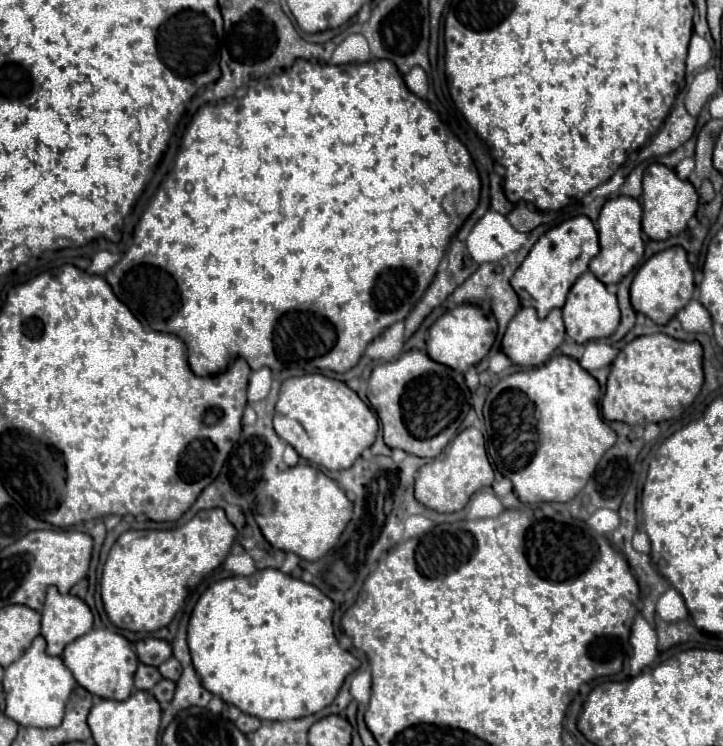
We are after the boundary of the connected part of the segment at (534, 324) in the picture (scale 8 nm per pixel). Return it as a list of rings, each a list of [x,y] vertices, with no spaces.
[[[523,307],[509,321],[509,327],[507,327],[507,331],[505,331],[503,339],[501,339],[501,349],[515,365],[539,367],[563,343],[563,337],[565,337],[565,325],[563,325],[559,309],[553,309],[545,319],[539,319],[533,307]]]

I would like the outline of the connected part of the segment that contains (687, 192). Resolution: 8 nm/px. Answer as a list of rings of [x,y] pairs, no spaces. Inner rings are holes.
[[[661,163],[649,165],[643,175],[643,233],[653,241],[665,241],[673,235],[679,235],[687,227],[687,221],[695,215],[697,201],[699,197],[689,181],[679,179],[673,169]]]

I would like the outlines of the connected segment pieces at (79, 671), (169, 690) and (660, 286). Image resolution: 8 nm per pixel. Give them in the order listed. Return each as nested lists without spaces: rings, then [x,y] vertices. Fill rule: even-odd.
[[[93,629],[91,633],[69,643],[61,657],[73,673],[77,685],[85,687],[91,695],[101,699],[127,699],[131,695],[133,675],[139,661],[131,643],[119,633],[111,633],[107,629]]]
[[[161,679],[161,683],[157,683],[157,687],[153,687],[151,693],[159,703],[169,703],[175,693],[175,683],[169,679]]]
[[[671,247],[655,253],[639,267],[631,283],[631,305],[637,313],[643,313],[657,325],[665,325],[677,315],[677,311],[681,311],[681,307],[689,303],[689,299],[693,297],[693,289],[693,271],[687,263],[685,249]]]

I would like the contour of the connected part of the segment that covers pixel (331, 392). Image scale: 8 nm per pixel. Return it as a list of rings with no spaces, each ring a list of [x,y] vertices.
[[[313,373],[283,381],[273,417],[275,433],[287,441],[299,457],[329,471],[349,469],[353,461],[373,445],[379,423],[373,411],[345,383]]]

